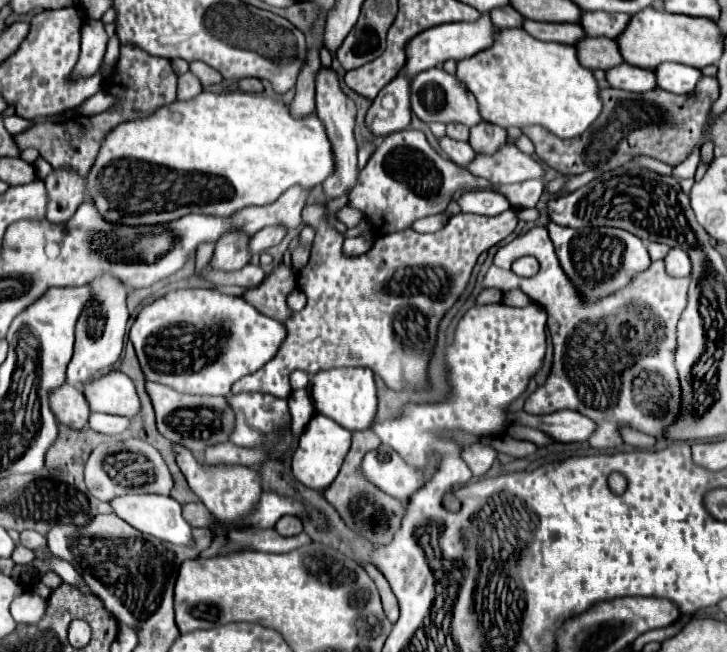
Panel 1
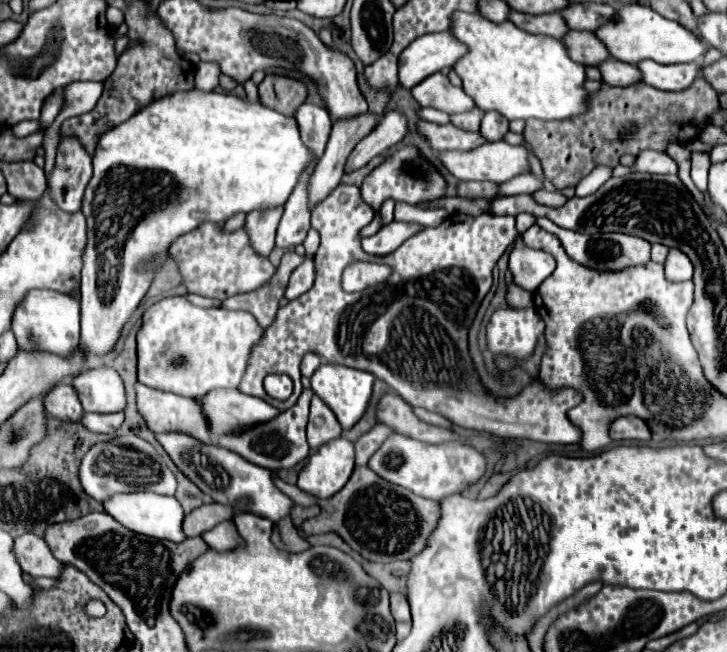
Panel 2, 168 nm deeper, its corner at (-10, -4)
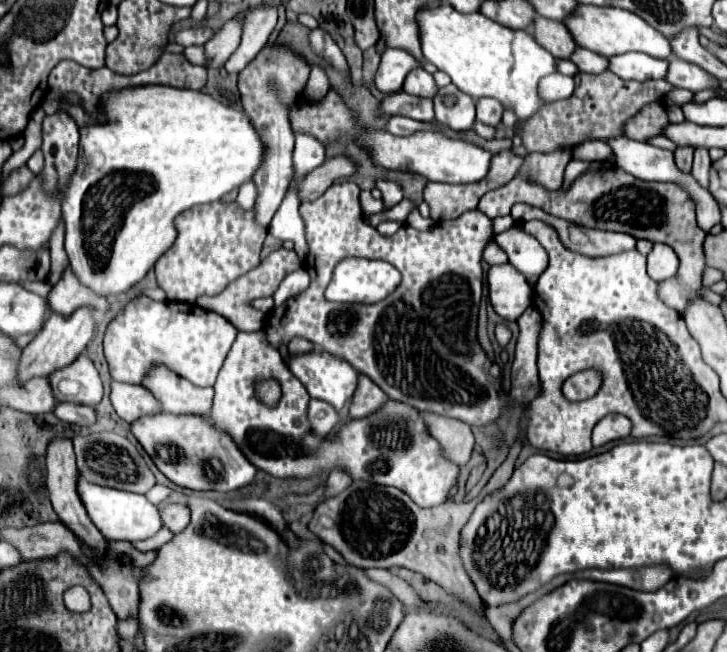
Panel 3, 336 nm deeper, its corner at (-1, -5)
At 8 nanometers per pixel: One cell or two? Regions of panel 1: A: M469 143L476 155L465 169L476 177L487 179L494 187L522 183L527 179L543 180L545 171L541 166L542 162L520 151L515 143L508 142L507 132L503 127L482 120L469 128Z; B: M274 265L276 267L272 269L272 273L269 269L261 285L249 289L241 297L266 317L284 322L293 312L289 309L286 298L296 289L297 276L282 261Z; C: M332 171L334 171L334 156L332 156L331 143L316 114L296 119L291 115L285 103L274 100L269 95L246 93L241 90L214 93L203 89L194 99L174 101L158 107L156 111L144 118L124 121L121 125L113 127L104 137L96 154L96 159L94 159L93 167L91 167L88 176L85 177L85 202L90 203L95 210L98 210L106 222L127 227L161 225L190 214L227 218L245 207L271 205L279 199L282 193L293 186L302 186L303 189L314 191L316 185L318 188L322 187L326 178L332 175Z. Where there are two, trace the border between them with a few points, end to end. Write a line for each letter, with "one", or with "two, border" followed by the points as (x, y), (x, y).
A: two, border (507, 142), (504, 142), (491, 153), (476, 153)
B: one
C: one

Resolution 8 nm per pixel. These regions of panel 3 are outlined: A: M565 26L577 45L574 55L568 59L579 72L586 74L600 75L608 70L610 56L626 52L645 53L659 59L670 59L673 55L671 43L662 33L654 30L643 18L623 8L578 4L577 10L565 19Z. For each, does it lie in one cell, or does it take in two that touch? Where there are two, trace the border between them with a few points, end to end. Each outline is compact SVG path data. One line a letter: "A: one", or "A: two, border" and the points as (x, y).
A: two, border (577, 46), (600, 53), (607, 59)

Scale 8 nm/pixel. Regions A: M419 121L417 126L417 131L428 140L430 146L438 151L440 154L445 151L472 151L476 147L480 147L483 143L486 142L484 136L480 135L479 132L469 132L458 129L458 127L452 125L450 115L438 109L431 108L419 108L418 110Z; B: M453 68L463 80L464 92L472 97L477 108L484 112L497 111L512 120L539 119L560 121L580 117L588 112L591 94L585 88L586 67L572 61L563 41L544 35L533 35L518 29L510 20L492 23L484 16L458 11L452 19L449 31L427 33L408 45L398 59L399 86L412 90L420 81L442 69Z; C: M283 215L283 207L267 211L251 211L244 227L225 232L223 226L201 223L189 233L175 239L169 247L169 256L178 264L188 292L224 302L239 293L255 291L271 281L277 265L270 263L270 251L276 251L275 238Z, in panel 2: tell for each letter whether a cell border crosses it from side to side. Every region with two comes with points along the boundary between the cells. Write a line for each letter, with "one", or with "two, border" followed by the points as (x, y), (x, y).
A: two, border (422, 120), (428, 120), (437, 124), (451, 122)
B: two, border (449, 31), (468, 48), (453, 65), (453, 68)
C: two, border (243, 227), (251, 248), (257, 254), (269, 258)

